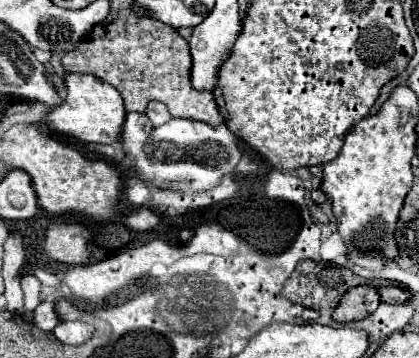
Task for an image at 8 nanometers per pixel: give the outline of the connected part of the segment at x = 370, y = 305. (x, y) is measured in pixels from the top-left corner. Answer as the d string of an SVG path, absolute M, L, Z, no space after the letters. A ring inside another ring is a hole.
M358 285L346 291L346 295L340 299L338 307L334 309L332 317L340 323L364 319L380 305L380 293L374 285Z

